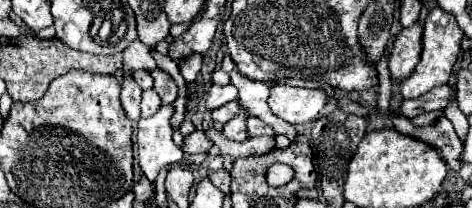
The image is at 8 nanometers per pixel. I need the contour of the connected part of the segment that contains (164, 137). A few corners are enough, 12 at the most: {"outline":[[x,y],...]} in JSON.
{"outline":[[174,106],[138,120],[138,164],[150,182],[182,158]]}

